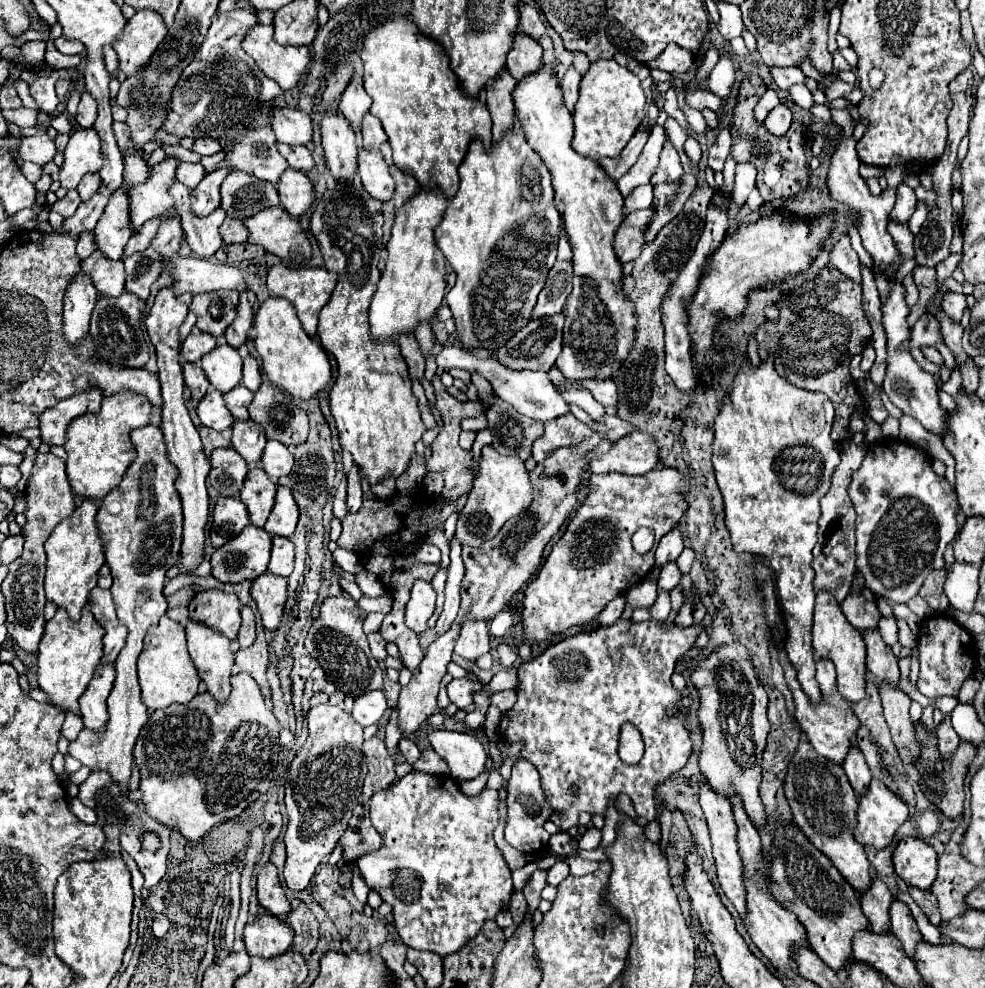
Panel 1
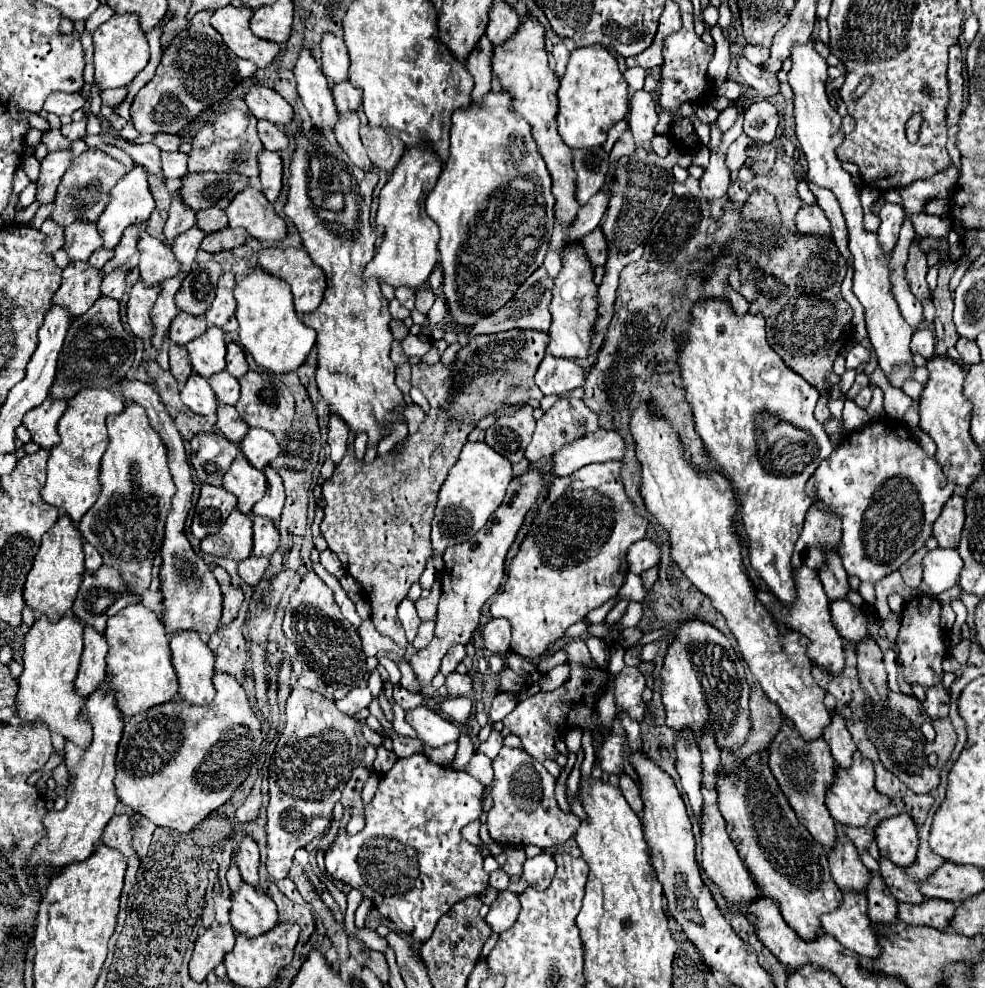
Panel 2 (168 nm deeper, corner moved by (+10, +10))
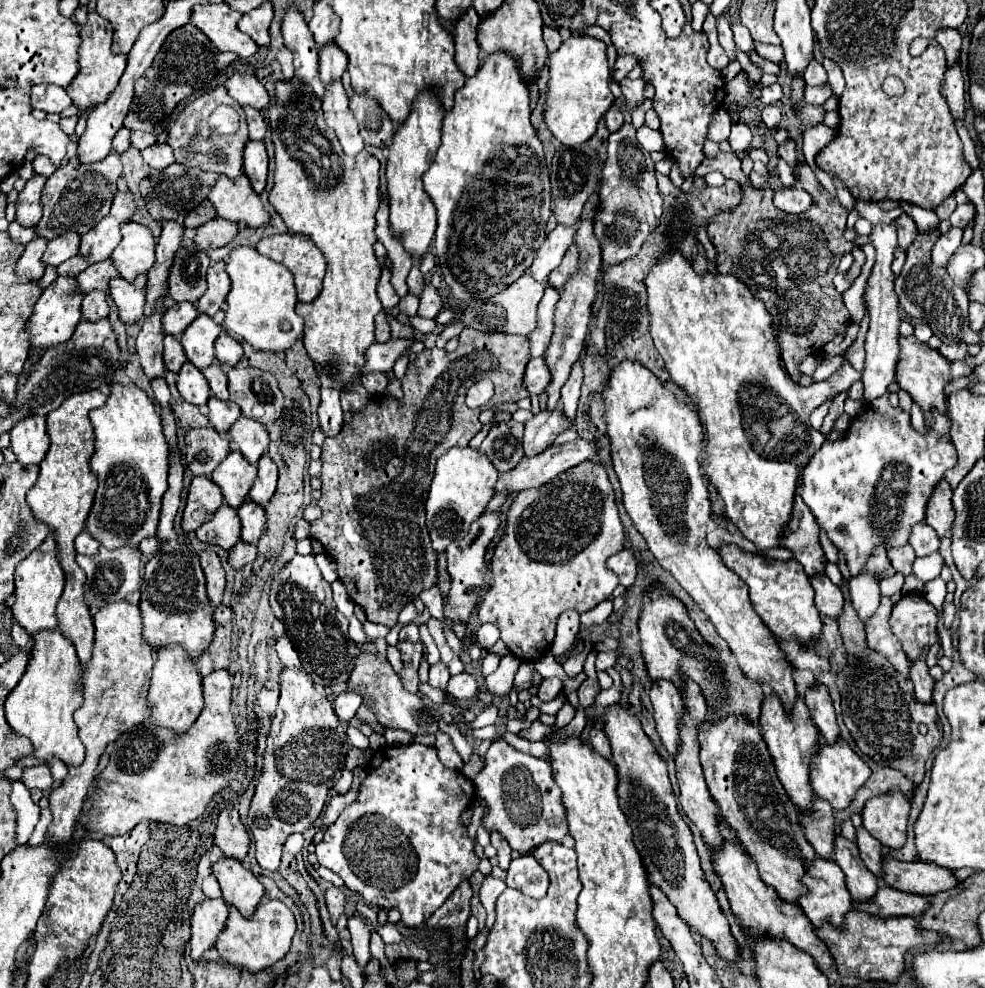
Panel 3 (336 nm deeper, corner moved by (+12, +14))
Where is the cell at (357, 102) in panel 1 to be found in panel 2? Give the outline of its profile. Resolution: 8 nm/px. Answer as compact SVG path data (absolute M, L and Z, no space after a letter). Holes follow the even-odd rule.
M324 32L320 40L322 48L322 72L328 82L344 82L348 78L348 54L344 40L332 32Z

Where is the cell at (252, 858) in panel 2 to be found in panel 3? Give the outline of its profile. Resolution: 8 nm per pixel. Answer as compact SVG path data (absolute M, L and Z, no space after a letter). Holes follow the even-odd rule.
M234 808L220 812L214 832L214 844L218 844L222 854L228 858L236 858L240 862L246 858L250 848L250 834Z

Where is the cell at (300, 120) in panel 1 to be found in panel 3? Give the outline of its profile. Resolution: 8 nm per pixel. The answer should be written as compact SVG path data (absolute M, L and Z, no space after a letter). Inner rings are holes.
M234 74L226 80L228 94L240 104L240 106L252 106L256 110L266 110L270 106L270 96L266 88L256 80L256 76L250 74Z

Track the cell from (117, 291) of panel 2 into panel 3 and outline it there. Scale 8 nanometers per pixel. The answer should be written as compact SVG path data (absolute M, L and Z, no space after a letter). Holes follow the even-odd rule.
M90 292L86 294L82 302L82 318L98 320L102 316L108 316L108 304L106 304L106 292Z

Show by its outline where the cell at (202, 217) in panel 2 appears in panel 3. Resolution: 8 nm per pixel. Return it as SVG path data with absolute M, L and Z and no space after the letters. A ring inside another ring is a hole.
M204 200L198 208L194 208L190 214L186 214L186 220L184 220L184 226L190 228L190 230L196 230L198 226L210 222L212 218L216 216L216 210L212 206L210 200Z

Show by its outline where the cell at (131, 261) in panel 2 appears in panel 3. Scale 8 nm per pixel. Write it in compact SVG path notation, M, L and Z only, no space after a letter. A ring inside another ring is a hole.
M108 258L98 264L90 264L76 278L78 278L80 290L84 294L88 294L90 290L104 290L106 292L110 278L116 278L116 276L118 276L118 270L114 270L114 262L110 262L110 258Z

